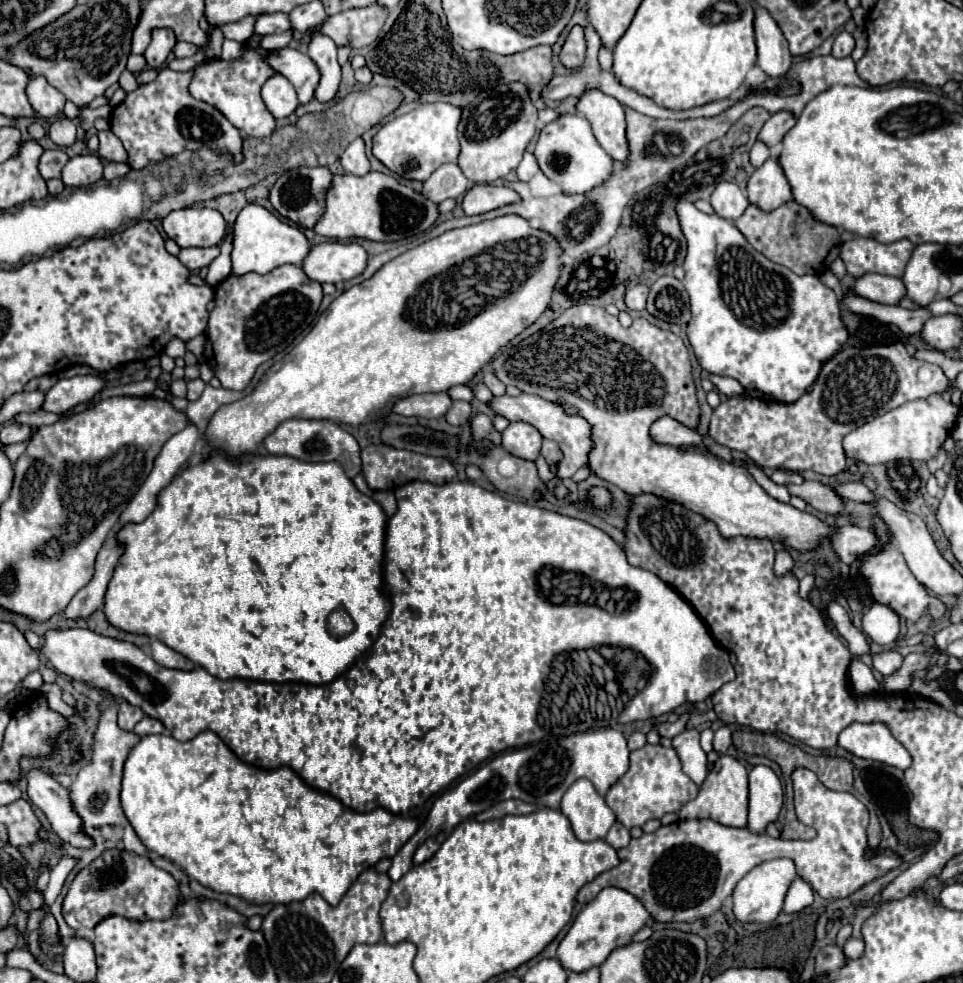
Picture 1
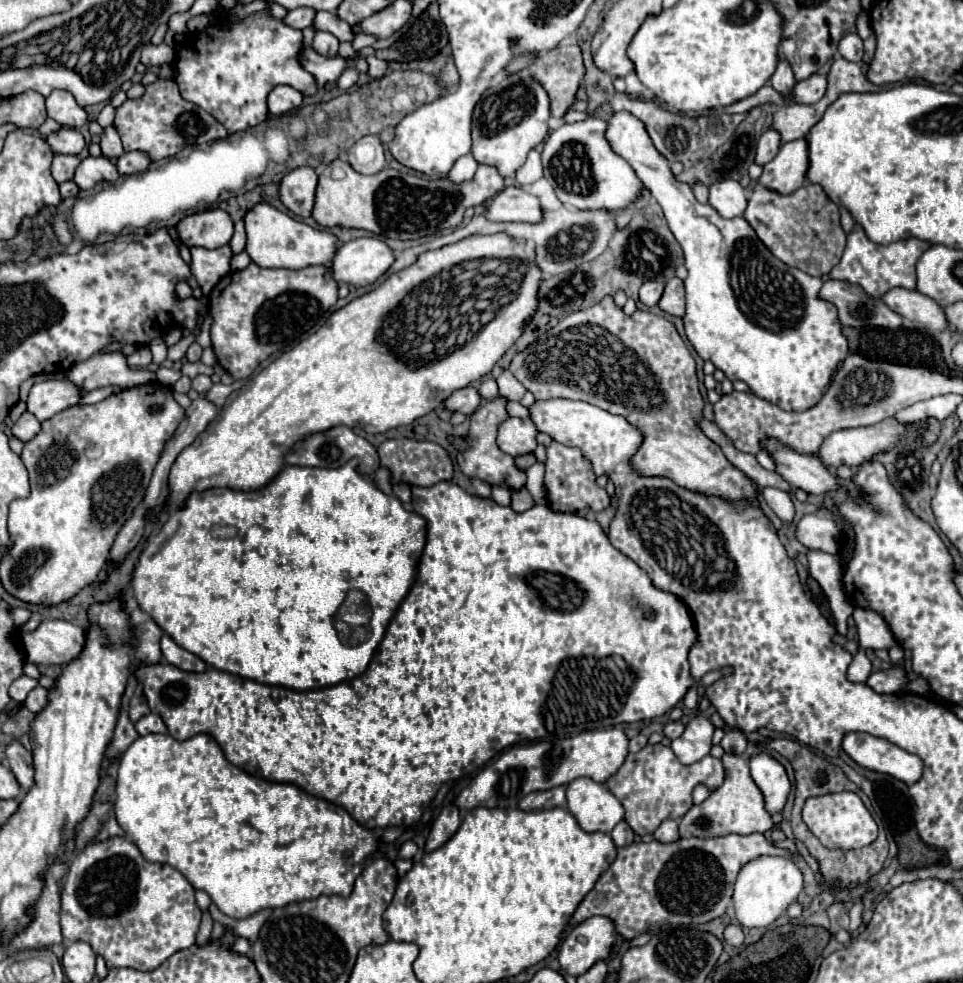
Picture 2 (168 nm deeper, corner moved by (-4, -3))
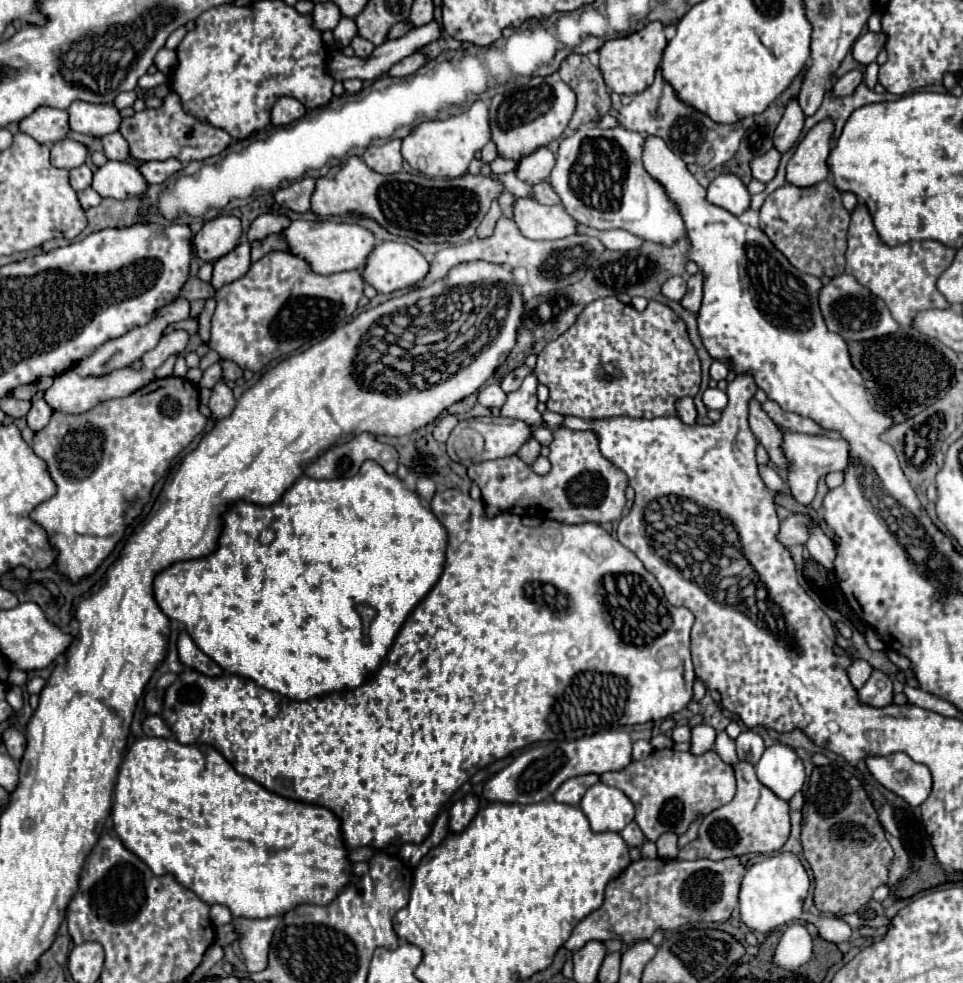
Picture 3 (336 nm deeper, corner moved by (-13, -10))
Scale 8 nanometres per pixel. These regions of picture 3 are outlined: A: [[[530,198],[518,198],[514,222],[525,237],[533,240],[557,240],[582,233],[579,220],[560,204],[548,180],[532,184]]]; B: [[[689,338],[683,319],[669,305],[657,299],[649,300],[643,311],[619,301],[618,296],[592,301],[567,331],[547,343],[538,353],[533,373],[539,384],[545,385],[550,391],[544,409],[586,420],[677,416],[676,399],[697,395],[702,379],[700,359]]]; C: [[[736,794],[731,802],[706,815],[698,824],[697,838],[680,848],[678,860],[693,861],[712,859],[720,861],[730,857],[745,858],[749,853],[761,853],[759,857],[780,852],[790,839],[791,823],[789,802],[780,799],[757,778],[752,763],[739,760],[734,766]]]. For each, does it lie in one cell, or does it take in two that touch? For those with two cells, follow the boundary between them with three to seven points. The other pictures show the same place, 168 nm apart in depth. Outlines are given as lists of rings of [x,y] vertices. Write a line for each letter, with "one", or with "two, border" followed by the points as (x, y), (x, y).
A: two, border (530, 198), (542, 205), (559, 204)
B: one
C: one

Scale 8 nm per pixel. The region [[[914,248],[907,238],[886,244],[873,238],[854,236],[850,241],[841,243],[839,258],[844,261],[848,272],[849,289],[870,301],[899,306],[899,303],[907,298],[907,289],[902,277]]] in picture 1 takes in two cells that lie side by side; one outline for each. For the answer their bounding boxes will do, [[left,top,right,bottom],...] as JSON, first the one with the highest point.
[[839,236,914,281],[848,273,907,305]]

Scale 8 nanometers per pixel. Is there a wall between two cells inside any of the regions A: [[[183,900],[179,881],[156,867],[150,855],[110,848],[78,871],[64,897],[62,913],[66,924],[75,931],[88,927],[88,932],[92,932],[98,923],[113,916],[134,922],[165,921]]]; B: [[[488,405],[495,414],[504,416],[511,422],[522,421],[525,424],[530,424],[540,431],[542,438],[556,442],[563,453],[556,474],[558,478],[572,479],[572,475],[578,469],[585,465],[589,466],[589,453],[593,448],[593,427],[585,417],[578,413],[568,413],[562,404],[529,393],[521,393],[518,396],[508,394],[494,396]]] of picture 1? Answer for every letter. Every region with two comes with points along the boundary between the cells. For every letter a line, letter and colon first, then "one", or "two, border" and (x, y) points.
A: one
B: one

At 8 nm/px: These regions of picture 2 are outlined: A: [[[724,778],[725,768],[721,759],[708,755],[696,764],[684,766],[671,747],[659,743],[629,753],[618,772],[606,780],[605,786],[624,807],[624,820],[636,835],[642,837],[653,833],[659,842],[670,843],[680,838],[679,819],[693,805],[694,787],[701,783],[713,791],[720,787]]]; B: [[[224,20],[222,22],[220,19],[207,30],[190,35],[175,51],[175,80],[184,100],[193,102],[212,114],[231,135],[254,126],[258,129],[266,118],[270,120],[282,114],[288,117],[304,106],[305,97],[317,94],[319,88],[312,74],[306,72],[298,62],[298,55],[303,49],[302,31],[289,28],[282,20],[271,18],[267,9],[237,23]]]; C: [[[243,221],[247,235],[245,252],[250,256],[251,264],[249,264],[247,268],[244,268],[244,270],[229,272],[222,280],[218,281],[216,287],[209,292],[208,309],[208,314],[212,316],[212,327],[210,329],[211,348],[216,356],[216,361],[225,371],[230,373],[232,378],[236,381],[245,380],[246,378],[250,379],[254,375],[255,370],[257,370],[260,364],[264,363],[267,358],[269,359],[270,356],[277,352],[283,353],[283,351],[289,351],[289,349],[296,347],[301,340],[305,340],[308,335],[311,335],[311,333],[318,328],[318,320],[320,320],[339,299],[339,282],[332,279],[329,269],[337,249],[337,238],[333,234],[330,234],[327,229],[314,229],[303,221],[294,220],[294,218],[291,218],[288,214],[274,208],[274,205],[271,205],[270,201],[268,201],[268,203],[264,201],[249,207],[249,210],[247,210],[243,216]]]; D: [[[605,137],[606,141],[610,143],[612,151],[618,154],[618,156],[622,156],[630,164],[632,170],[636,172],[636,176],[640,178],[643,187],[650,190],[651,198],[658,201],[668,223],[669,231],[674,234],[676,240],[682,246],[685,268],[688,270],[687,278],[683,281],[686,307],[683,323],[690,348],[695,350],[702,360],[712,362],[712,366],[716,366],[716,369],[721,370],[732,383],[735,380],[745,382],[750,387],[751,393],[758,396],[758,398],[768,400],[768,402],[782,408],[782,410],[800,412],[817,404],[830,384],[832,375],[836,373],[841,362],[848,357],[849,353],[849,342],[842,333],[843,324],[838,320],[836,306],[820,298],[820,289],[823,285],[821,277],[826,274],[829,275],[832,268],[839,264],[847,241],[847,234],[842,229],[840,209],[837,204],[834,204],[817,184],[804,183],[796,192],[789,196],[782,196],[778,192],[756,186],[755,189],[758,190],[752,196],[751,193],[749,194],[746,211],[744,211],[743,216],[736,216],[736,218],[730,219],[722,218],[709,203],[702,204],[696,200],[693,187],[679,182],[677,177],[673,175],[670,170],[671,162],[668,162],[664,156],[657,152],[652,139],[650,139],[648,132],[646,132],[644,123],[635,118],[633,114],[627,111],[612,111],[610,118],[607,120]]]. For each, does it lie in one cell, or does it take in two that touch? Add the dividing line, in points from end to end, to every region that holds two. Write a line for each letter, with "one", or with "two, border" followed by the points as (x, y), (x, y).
A: two, border (678, 821), (667, 818), (652, 832)
B: two, border (305, 96), (291, 85), (276, 85), (266, 97), (266, 107), (270, 117)
C: two, border (251, 262), (253, 261), (261, 267), (271, 268), (301, 268), (313, 264), (328, 267)
D: two, border (743, 216), (757, 238), (775, 257), (792, 267), (798, 267), (810, 275), (820, 277)

